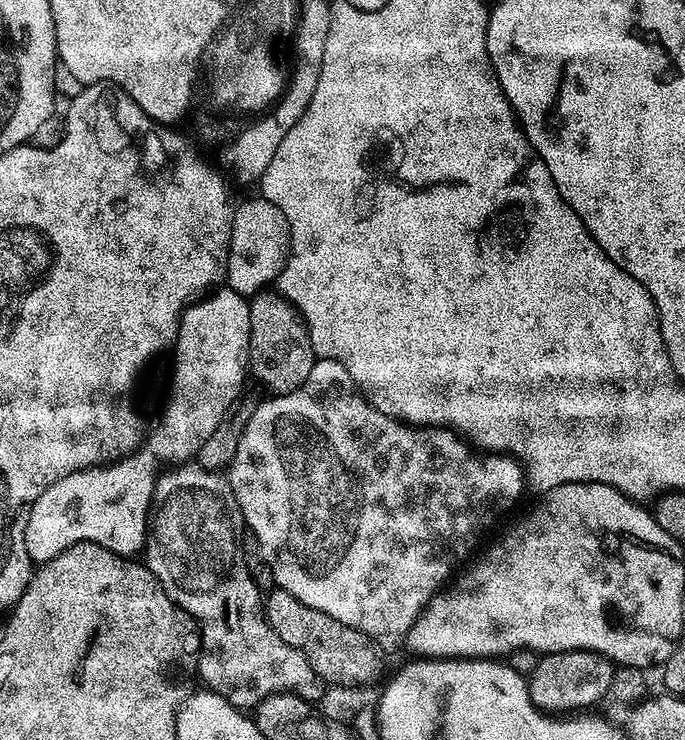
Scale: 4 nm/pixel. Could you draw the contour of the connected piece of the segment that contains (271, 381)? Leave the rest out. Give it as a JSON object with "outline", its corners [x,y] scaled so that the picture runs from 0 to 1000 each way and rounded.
{"outline":[[[384,392],[365,405],[365,468],[362,469],[362,489],[365,503],[375,508],[397,532],[435,527],[453,511],[453,500],[461,493],[463,478],[455,472],[450,439],[438,426],[438,418],[403,392]]]}

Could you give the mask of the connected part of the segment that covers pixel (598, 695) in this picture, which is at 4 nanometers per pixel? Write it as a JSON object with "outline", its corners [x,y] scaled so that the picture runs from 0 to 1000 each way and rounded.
{"outline":[[[850,876],[803,881],[784,891],[777,912],[769,915],[771,942],[796,965],[835,965],[839,957],[858,957],[892,936],[895,904],[893,893],[883,886]]]}

